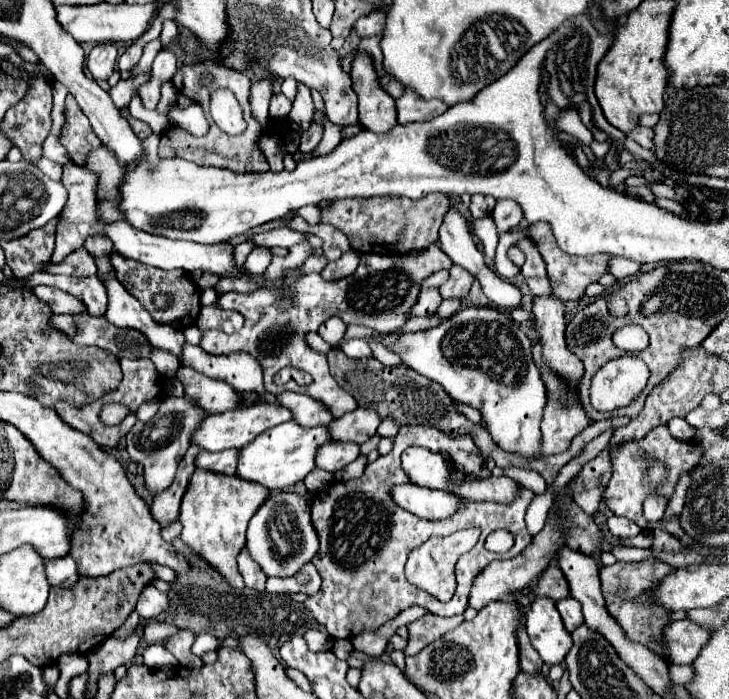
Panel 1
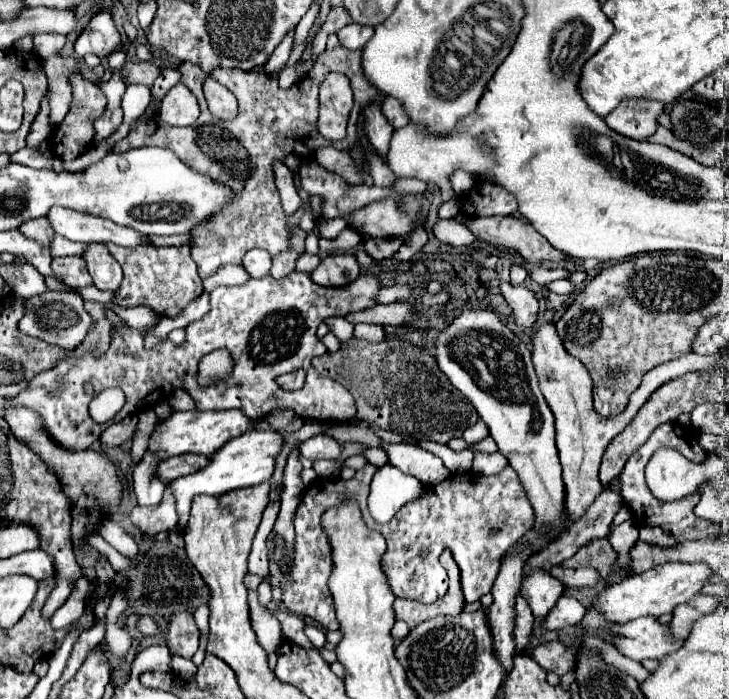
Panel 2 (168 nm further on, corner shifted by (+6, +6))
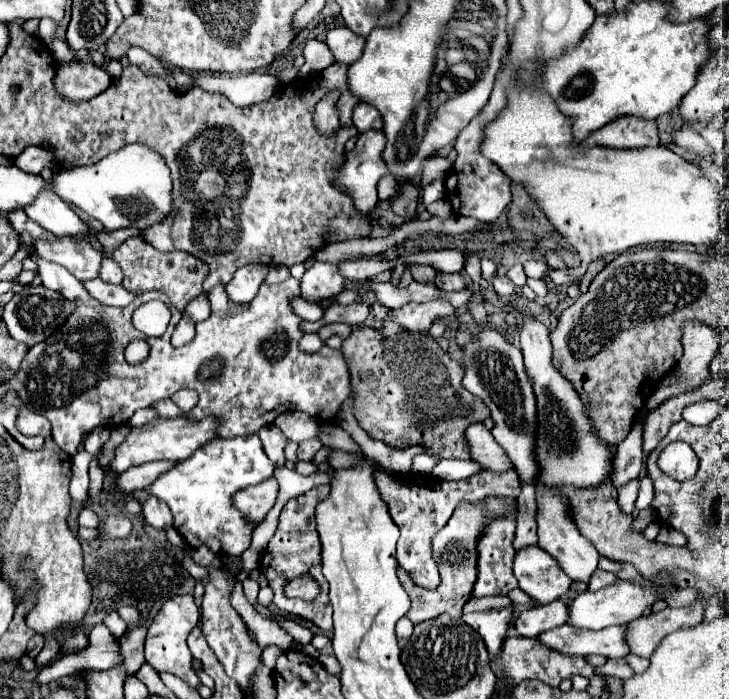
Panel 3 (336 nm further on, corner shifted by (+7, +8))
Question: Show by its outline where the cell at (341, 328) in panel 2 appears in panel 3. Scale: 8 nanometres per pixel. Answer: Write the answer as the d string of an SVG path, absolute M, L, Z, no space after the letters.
M300 297L291 300L291 306L296 315L306 321L318 321L323 316L323 310L318 304L306 302Z

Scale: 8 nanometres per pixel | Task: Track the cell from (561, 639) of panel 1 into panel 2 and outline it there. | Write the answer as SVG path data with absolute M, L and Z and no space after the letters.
M535 570L529 574L521 586L521 594L525 594L525 600L537 620L545 620L545 616L555 606L557 598L563 594L561 582L555 582L555 578L545 570Z

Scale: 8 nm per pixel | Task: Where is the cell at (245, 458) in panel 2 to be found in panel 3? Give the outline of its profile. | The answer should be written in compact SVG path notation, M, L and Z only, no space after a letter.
M256 434L220 440L214 438L200 446L190 458L178 462L174 468L156 478L148 488L132 492L132 498L140 504L148 496L156 496L168 504L174 514L174 528L184 536L190 548L208 546L214 554L240 556L252 540L252 532L258 526L246 518L232 504L234 492L268 480L274 472L274 464L262 450L262 442Z

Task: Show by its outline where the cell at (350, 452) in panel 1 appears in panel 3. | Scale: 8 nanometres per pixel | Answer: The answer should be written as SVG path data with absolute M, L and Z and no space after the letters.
M310 438L298 444L298 460L312 460L312 456L322 448L322 442L318 438Z

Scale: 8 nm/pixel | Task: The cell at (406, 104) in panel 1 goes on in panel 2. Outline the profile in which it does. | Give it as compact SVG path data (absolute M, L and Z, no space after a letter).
M387 96L387 98L383 100L383 106L381 106L381 108L383 108L383 114L387 116L387 120L389 120L395 128L401 128L401 126L409 124L409 116L407 116L403 104L401 104L397 98Z

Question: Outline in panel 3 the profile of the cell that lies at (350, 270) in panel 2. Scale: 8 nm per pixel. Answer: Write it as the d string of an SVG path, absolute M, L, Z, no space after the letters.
M314 262L314 266L308 268L300 280L300 296L316 304L332 298L342 290L344 290L344 278L340 276L336 264Z

